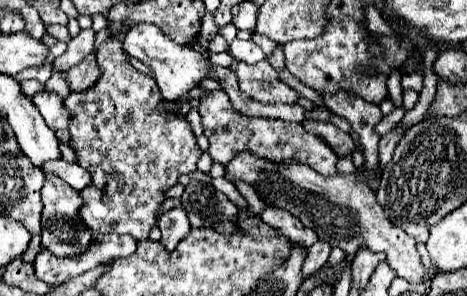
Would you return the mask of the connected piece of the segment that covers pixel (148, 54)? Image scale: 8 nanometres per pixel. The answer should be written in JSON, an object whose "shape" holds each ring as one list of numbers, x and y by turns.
{"shape":[[139,23,133,29,129,29,129,33,125,35,123,47,131,57,139,59,141,63,145,63,153,71,153,79,157,81,157,87,161,89,161,95,169,101,173,101,177,97,185,97,203,79,213,79,211,63,209,63,207,53,199,53,199,51,191,49,189,45,173,43,155,25]]}

